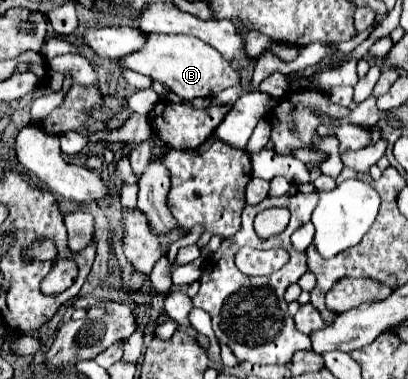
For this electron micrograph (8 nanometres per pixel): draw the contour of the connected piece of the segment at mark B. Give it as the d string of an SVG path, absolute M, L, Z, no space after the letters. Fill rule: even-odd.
M145 33L145 45L117 61L117 65L151 77L173 89L183 101L193 101L197 97L209 99L223 89L239 83L239 73L221 57L211 45L203 43L193 35L173 35L173 33Z

